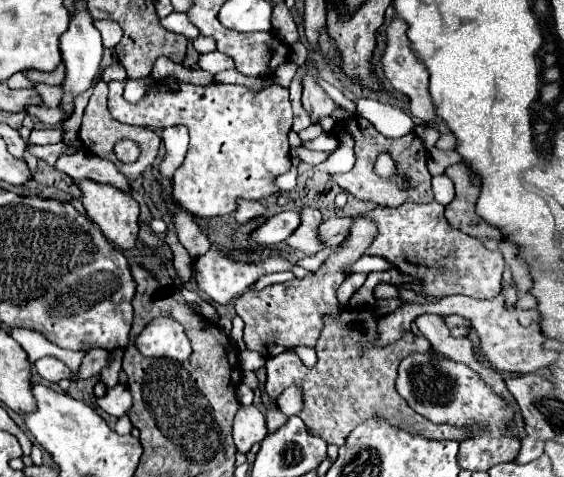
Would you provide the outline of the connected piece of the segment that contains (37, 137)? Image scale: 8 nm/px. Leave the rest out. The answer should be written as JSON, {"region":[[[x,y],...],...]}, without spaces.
{"region":[[[34,129],[26,141],[26,145],[48,145],[62,141],[62,129]]]}

